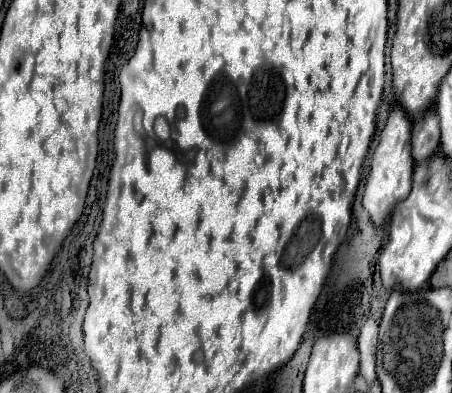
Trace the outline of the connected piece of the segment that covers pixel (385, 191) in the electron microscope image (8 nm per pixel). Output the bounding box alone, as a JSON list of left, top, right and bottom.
[364,106,414,224]

